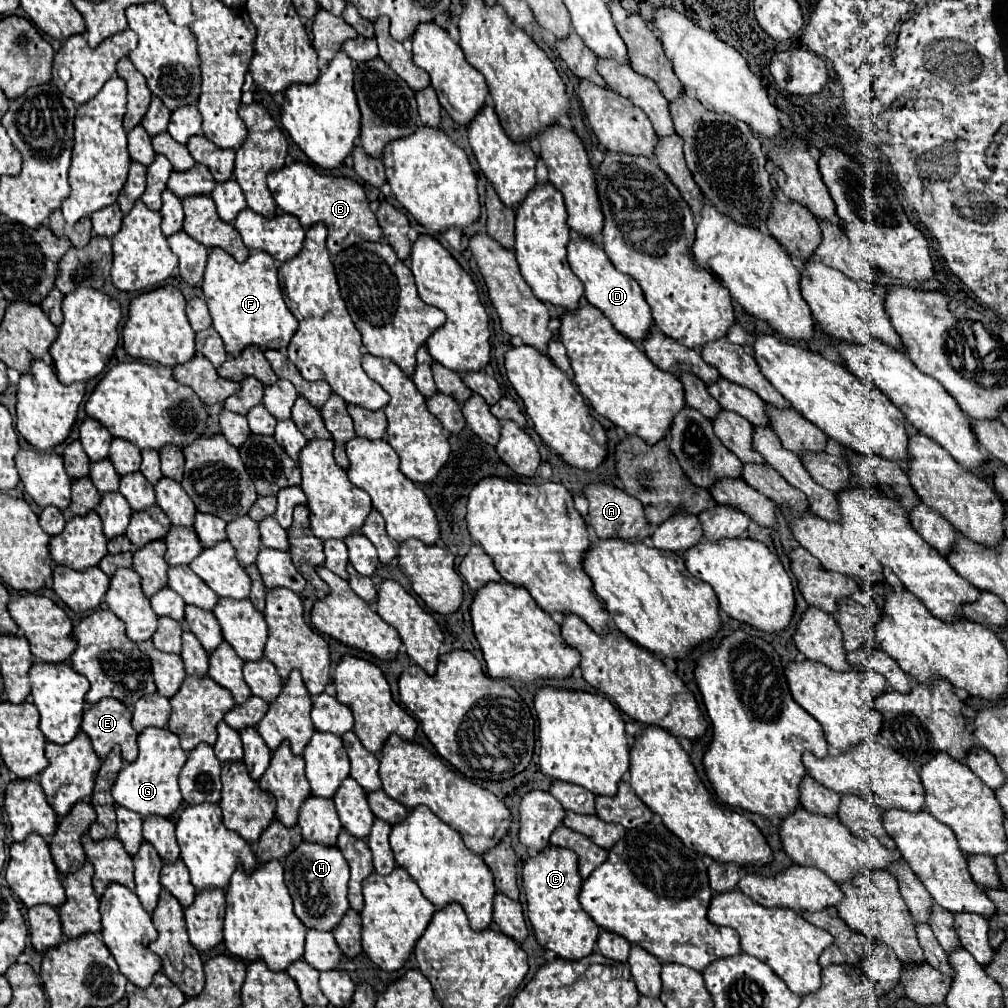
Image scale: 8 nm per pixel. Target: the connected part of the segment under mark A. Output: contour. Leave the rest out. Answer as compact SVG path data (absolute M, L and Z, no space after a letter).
M589 484L585 488L585 496L589 500L589 524L595 528L595 534L603 540L607 538L623 538L627 542L635 540L635 534L639 532L641 538L651 536L649 522L643 514L643 506L629 494L625 494L619 488L607 486L607 484Z

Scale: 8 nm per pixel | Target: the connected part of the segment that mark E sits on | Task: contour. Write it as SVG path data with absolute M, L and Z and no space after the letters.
M105 698L93 704L83 714L81 730L91 738L99 758L105 758L119 744L125 762L137 760L137 734L131 726L131 710L123 702Z

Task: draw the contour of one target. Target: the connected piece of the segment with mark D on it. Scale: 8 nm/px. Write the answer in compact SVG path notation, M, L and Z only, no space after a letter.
M581 236L573 238L569 242L569 266L575 272L575 276L583 282L585 298L611 320L617 332L621 332L623 336L627 336L629 340L637 344L647 338L647 334L653 328L653 318L651 318L651 308L645 302L641 288L631 276L625 276L623 272L615 270L615 266L611 264L611 260L607 258L601 246Z

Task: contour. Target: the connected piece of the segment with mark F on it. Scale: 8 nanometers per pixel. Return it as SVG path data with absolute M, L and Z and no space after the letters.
M209 250L201 288L211 310L213 328L223 338L225 348L231 356L239 356L247 346L257 346L261 350L287 348L289 340L297 332L297 320L287 310L277 280L277 266L269 254L251 252L249 260L239 264L225 250Z

